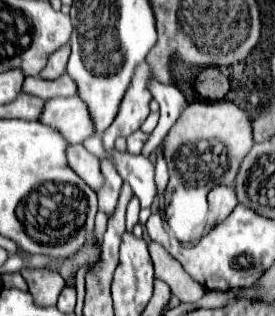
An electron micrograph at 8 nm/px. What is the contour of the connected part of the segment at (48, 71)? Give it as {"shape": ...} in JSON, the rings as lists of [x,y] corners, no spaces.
{"shape":[[[69,43],[63,45],[61,49],[57,49],[57,51],[49,57],[45,69],[41,71],[41,77],[43,77],[43,79],[57,79],[57,75],[63,75],[63,73],[65,73],[65,65],[67,65],[67,61],[69,61],[69,53],[71,53],[71,45],[69,45]]]}

